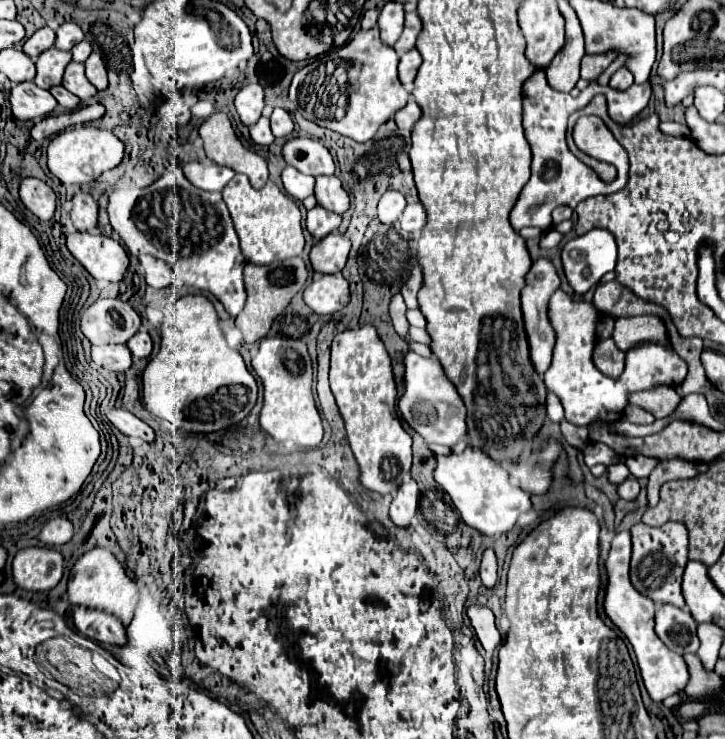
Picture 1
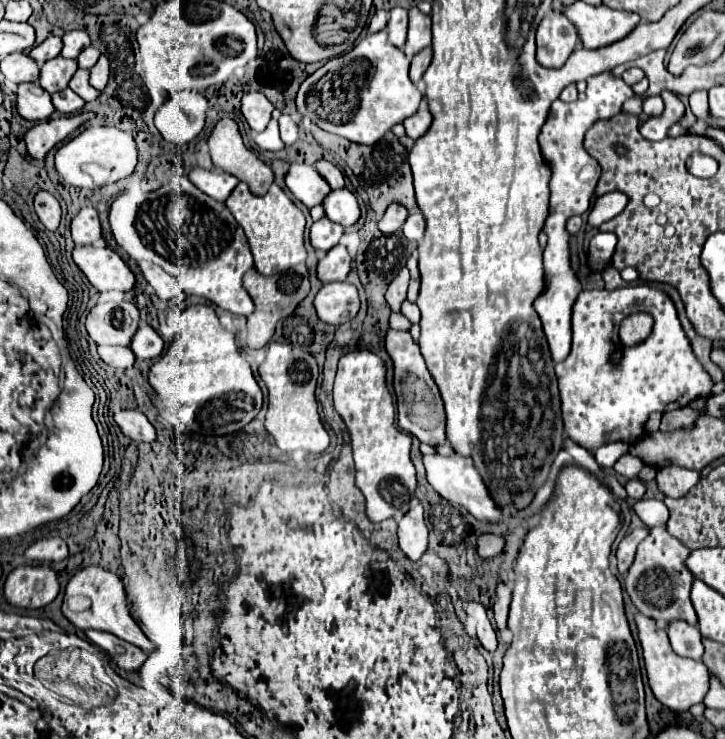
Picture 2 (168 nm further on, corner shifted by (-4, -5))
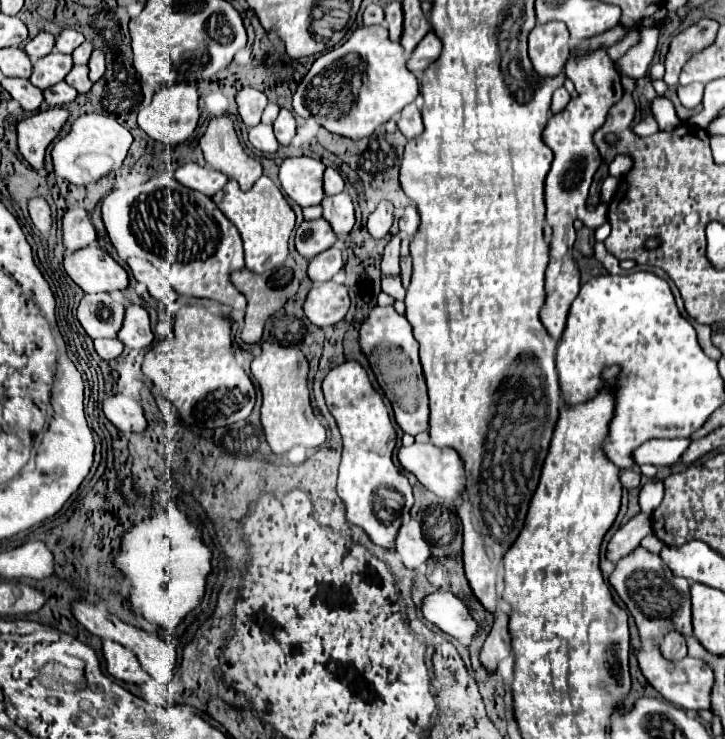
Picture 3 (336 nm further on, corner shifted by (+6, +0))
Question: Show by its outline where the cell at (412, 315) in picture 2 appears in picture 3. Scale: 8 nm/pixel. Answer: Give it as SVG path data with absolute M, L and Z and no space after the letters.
M381 276L383 282L383 292L393 296L395 300L405 300L405 288L401 286L401 278L399 276Z

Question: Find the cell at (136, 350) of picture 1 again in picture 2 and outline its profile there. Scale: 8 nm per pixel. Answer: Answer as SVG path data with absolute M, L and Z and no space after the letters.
M141 323L139 331L133 335L131 349L139 359L155 359L163 351L163 339L151 325Z

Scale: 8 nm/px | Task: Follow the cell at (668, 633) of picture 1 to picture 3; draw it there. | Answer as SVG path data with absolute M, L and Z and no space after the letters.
M669 632L665 634L663 642L661 642L661 654L669 660L681 660L687 656L687 644L685 644L685 636L677 634L677 632Z

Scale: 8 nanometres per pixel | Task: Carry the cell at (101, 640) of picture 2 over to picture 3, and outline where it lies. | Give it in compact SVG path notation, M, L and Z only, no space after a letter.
M103 640L103 654L105 654L105 658L111 658L105 662L107 662L107 672L113 678L133 682L133 684L141 684L141 682L149 680L149 674L145 674L145 670L141 670L141 664L137 662L137 658L133 658L133 652L125 650L125 646Z

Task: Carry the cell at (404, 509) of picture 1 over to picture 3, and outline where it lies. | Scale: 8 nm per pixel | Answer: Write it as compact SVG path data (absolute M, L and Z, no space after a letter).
M405 518L405 522L397 532L395 550L407 568L417 568L423 562L427 562L427 558L431 556L431 550L423 538L423 532L417 520Z

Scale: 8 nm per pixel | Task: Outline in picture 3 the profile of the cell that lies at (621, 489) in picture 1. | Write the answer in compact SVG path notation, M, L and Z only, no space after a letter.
M629 468L629 470L623 470L621 472L621 484L623 484L623 488L637 488L639 486L639 478L641 478L641 474L637 472L637 470L633 470L633 468Z

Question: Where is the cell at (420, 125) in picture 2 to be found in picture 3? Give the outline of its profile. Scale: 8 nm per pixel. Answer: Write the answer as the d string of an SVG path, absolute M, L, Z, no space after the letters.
M409 104L401 110L399 120L397 120L399 130L403 132L403 136L407 138L415 138L423 132L423 122L421 122L421 110L415 104Z

